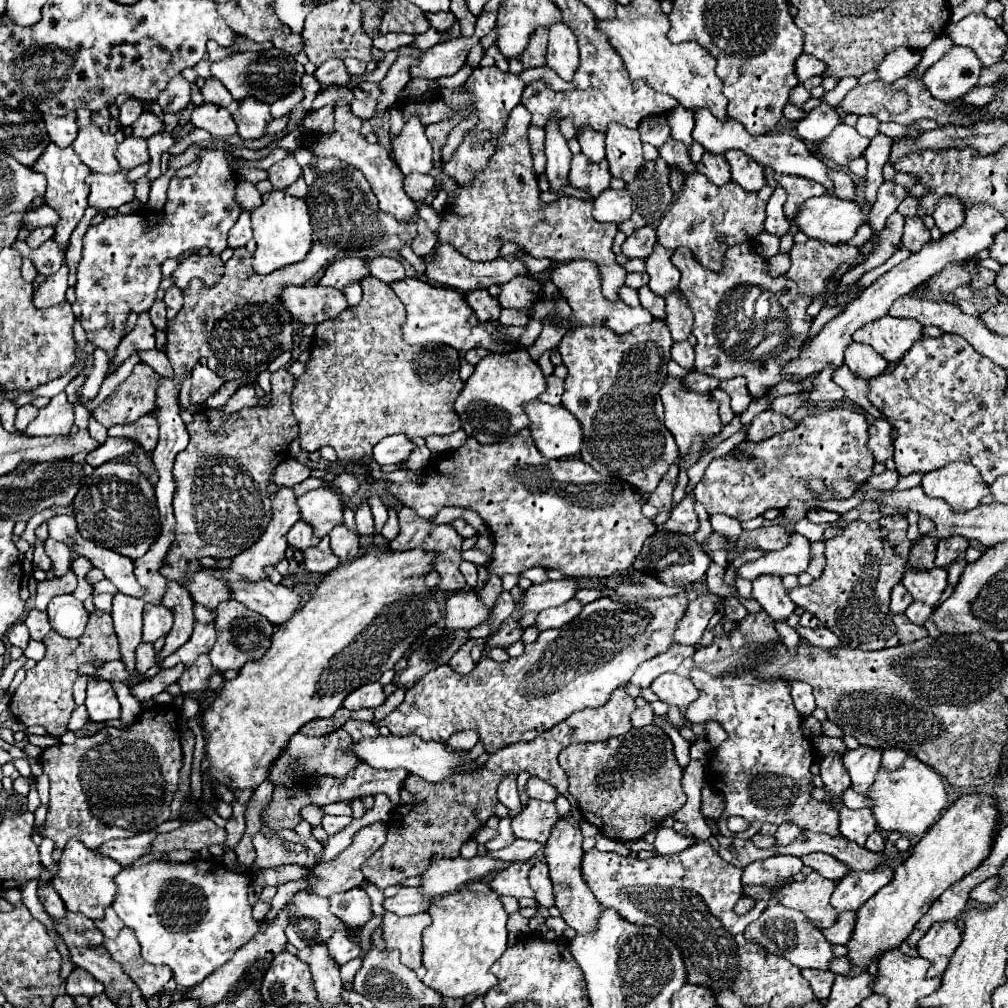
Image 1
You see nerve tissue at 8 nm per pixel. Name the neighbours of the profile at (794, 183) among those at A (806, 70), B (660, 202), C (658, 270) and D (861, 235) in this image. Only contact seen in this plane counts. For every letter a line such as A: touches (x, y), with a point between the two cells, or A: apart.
A: apart
B: apart
C: apart
D: apart

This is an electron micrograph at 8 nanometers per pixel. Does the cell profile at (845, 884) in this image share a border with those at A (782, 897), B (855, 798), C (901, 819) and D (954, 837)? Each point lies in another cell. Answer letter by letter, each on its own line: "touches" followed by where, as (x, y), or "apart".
A: touches (829, 900)
B: apart
C: apart
D: touches (877, 892)

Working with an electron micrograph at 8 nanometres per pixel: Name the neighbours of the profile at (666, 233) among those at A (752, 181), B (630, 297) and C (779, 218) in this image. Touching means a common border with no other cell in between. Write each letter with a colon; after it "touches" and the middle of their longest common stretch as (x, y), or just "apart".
A: touches (742, 186)
B: apart
C: touches (765, 216)

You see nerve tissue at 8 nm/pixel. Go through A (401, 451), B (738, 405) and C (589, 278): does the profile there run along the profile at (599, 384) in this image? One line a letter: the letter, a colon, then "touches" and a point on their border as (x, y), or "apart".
A: apart
B: apart
C: touches (612, 330)

